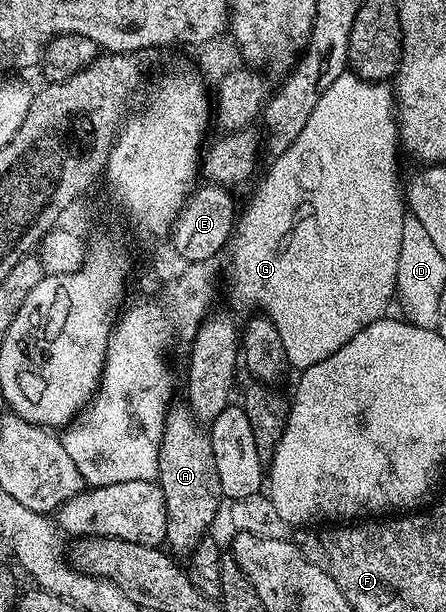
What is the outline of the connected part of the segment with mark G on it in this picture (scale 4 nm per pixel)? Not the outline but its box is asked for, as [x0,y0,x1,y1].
[229,72,405,372]

